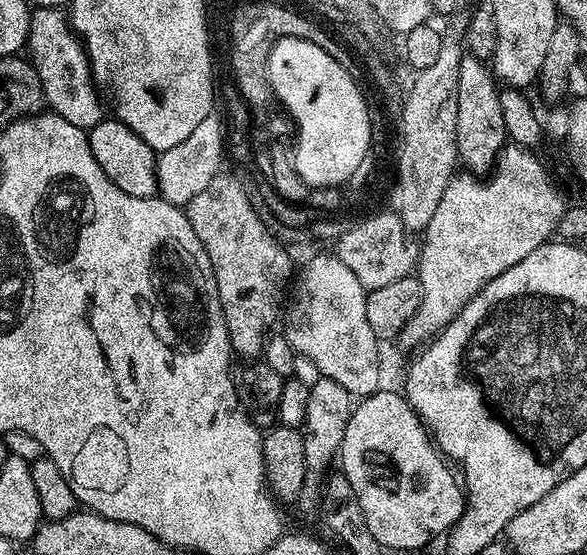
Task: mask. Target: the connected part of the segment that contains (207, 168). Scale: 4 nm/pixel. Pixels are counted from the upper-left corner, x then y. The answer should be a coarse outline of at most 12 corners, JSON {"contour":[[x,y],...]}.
{"contour":[[210,114],[159,154],[158,193],[184,207],[223,167],[225,124]]}

